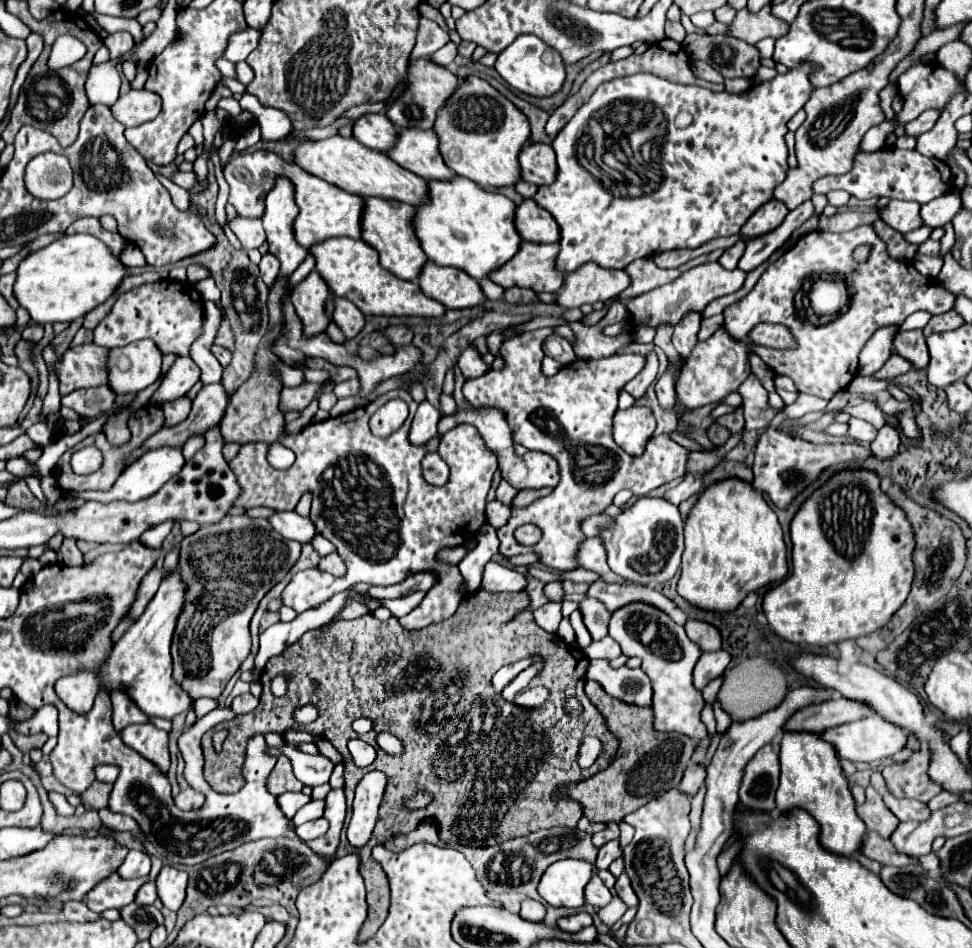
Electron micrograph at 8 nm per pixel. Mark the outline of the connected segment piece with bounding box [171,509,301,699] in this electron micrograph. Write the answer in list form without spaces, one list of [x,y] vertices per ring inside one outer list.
[[[233,509],[225,519],[219,521],[219,525],[203,525],[197,533],[189,535],[189,537],[183,537],[181,545],[179,545],[179,573],[185,581],[185,605],[177,617],[177,629],[175,629],[175,637],[171,639],[171,655],[173,655],[173,677],[181,683],[181,687],[193,697],[219,697],[227,685],[227,681],[235,675],[235,671],[239,669],[239,665],[245,661],[245,657],[249,655],[251,651],[251,633],[249,633],[249,621],[259,605],[259,601],[265,597],[265,593],[269,589],[273,589],[285,575],[287,571],[297,563],[301,555],[301,543],[297,541],[289,541],[285,537],[281,537],[271,525],[267,519],[249,519],[243,515],[243,509]]]

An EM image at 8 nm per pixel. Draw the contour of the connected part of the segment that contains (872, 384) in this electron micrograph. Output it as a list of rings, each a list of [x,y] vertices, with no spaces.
[[[859,375],[857,379],[853,379],[853,381],[851,381],[849,391],[859,393],[859,395],[863,395],[863,393],[875,395],[875,393],[883,391],[887,385],[889,385],[889,381],[877,381],[877,379],[873,379],[873,377],[861,377],[861,375]]]

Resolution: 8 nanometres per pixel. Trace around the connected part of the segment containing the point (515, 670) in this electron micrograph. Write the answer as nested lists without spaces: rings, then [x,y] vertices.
[[[523,659],[523,661],[517,661],[513,665],[507,665],[507,667],[501,667],[495,675],[493,675],[493,687],[497,689],[497,693],[501,693],[501,689],[505,689],[523,669],[527,669],[533,661],[531,659]]]

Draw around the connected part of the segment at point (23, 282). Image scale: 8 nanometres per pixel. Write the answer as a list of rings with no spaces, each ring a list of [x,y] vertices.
[[[65,235],[51,245],[29,253],[17,267],[15,299],[39,325],[73,321],[103,303],[125,277],[123,263],[93,235]]]

